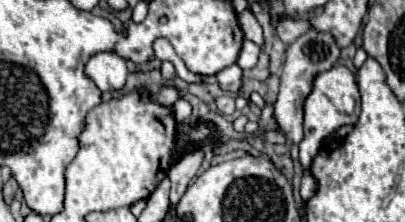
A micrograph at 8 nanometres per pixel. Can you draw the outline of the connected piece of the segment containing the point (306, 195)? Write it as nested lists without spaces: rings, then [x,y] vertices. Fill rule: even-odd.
[[[305,170],[305,174],[303,174],[303,182],[301,182],[301,198],[307,202],[307,200],[315,194],[315,190],[317,190],[317,182],[315,182],[315,178],[313,178],[313,174],[311,174],[309,170]]]

